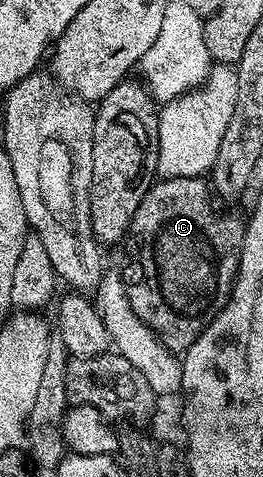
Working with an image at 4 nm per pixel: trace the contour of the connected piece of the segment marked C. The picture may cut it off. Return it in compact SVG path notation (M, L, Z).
M202 177L161 178L149 189L143 202L139 202L139 210L135 210L135 218L129 227L129 261L123 267L127 302L167 350L174 354L185 353L217 317L219 310L223 310L237 278L243 224L233 216L217 216L212 203L210 185Z

